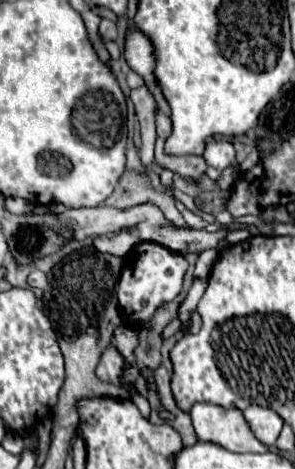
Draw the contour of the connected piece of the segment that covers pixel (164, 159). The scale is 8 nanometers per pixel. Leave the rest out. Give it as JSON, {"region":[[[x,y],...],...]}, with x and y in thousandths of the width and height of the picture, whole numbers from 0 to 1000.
{"region":[[[529,299],[529,328],[522,345],[549,358],[569,358],[597,371],[610,371],[624,384],[671,388],[698,367],[698,345],[685,333],[569,333],[556,328],[556,299]]]}

